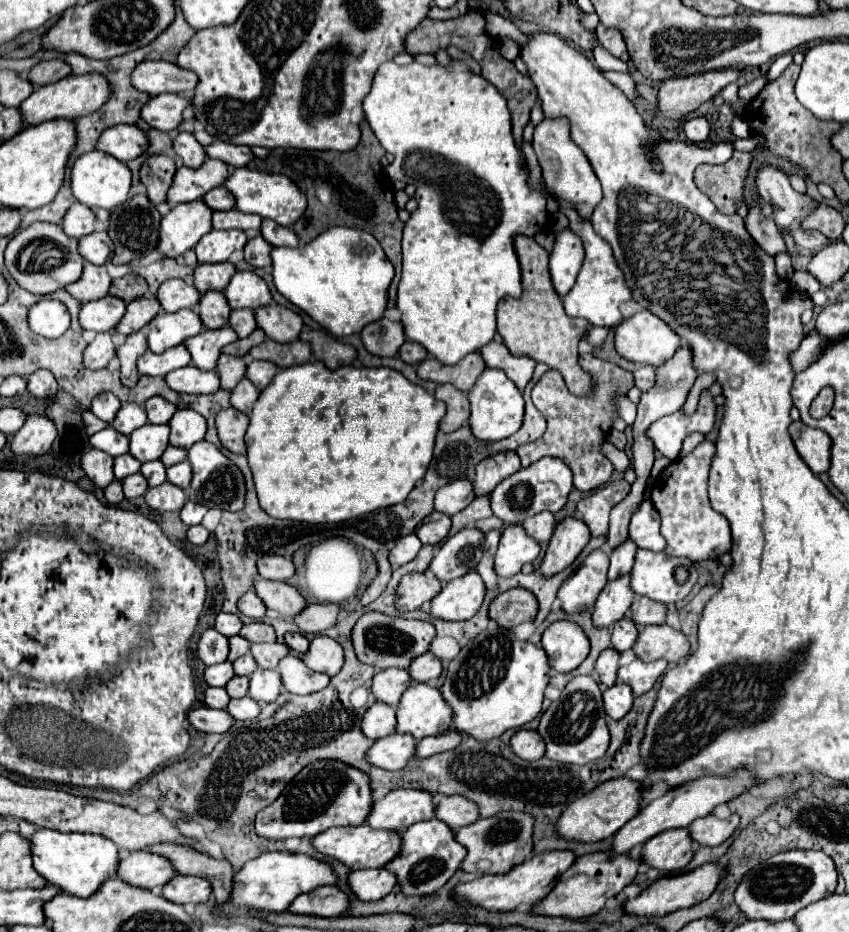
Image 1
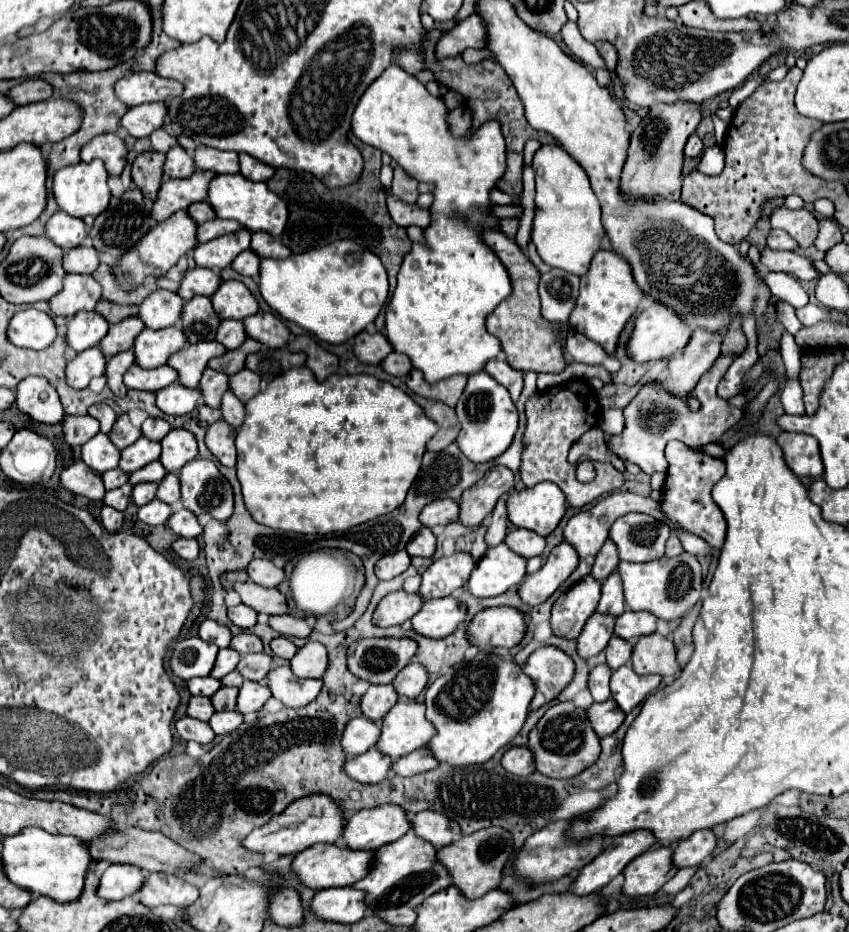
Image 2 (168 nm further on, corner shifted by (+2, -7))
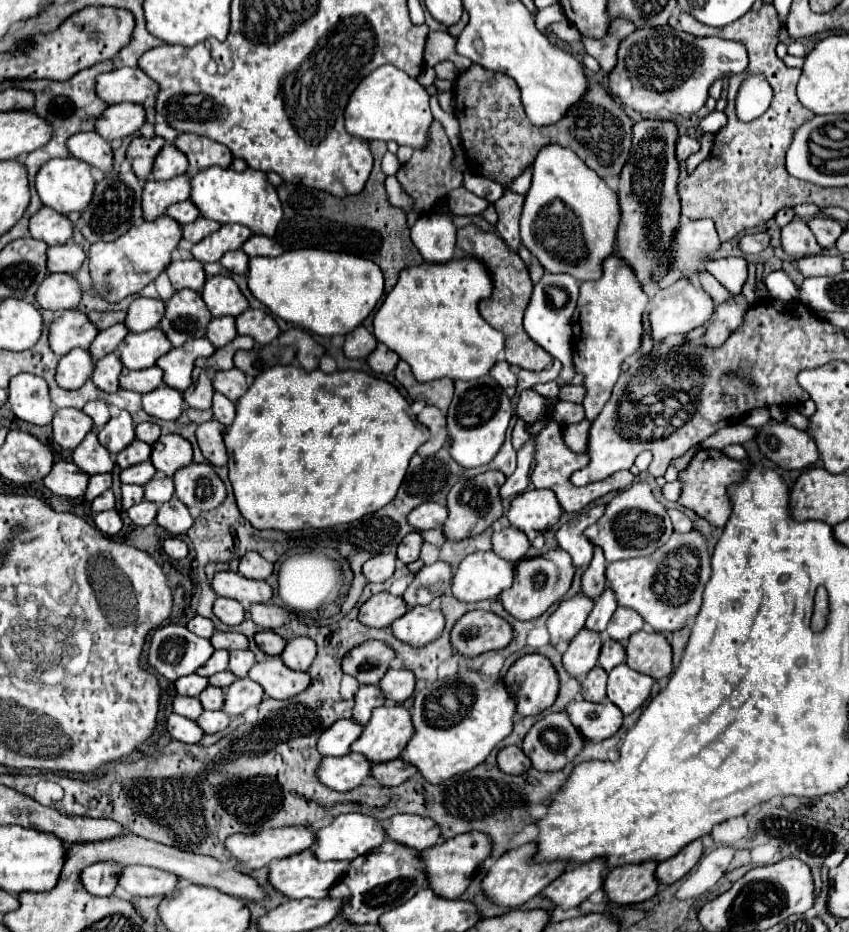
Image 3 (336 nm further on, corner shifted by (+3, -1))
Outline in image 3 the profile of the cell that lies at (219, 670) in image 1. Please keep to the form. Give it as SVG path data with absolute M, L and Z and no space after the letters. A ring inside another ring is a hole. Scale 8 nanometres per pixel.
M197 673L185 675L185 677L181 677L181 679L175 681L177 693L179 695L191 695L191 697L197 697L207 685L209 685L209 679L207 677L201 677Z

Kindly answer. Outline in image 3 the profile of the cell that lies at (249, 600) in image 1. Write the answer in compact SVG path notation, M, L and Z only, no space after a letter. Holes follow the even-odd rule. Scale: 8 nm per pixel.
M217 597L213 605L213 613L225 623L225 625L239 625L245 619L245 609L239 601Z

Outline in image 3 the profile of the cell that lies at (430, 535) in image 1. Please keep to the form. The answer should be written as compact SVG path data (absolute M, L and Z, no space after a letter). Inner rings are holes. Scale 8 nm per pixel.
M413 531L407 537L403 537L403 541L397 547L397 559L403 563L413 563L419 559L421 555L421 547L423 547L423 537L421 533Z

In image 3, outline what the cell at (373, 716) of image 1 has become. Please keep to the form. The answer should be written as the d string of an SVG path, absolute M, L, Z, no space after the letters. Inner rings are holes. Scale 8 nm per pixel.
M339 719L337 723L331 725L331 729L327 729L327 733L323 733L319 737L319 753L321 755L347 755L349 747L357 741L357 737L361 735L363 725L355 723L353 719Z

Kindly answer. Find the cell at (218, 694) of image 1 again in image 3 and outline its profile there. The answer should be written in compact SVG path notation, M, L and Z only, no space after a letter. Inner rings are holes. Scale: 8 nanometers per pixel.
M177 695L173 699L173 711L187 717L187 719L197 719L203 713L203 705L199 703L197 697L185 697L185 695Z

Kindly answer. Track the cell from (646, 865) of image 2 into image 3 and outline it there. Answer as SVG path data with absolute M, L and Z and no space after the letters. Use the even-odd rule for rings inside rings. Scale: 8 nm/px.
M643 861L643 865L621 865L611 869L603 885L609 901L629 905L651 899L659 889L655 869L657 861Z

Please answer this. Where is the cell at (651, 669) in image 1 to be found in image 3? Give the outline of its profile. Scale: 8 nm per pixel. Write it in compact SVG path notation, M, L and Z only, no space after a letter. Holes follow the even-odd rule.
M621 663L613 671L609 671L607 699L615 703L623 711L623 715L629 715L647 701L653 683L655 681L649 675L637 673Z

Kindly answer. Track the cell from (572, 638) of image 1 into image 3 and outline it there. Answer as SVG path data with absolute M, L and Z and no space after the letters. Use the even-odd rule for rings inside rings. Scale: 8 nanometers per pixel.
M539 653L523 655L505 675L505 683L517 697L517 713L539 715L553 705L559 691L559 675L553 663Z

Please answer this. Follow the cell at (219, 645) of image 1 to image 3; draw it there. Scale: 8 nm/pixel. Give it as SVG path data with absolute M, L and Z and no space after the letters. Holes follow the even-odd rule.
M171 623L153 633L147 661L157 673L165 675L169 681L177 681L205 665L213 651L209 639L197 637L183 625Z

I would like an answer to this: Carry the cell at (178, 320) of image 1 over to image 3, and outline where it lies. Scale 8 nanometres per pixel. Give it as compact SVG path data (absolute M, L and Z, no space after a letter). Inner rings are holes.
M149 329L143 333L129 333L119 345L117 353L127 369L147 369L157 363L161 355L171 349L171 341L161 329Z

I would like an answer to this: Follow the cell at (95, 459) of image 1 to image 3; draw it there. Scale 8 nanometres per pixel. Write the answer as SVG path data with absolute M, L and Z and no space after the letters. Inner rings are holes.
M59 461L53 465L51 473L43 479L45 487L49 487L55 495L63 497L83 497L87 491L89 475L83 473L75 463Z

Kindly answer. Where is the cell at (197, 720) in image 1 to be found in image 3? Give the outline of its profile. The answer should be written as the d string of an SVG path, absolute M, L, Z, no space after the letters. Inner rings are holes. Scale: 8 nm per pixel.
M171 713L167 719L167 731L173 739L183 741L183 743L199 743L203 739L203 729L199 729L199 725L187 717L181 717L177 713Z

